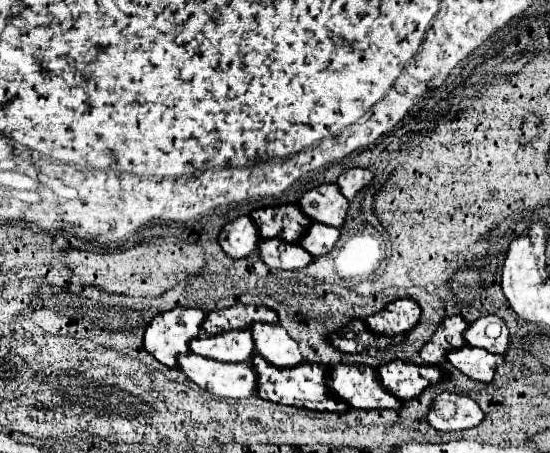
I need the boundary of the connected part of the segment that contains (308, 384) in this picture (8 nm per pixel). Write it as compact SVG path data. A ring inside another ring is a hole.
M253 354L251 358L255 372L259 374L259 398L289 404L297 408L309 408L309 410L327 410L327 412L347 412L349 406L339 398L329 386L327 386L327 368L321 364L303 362L303 366L293 366L291 370L279 370L265 362L259 354Z

